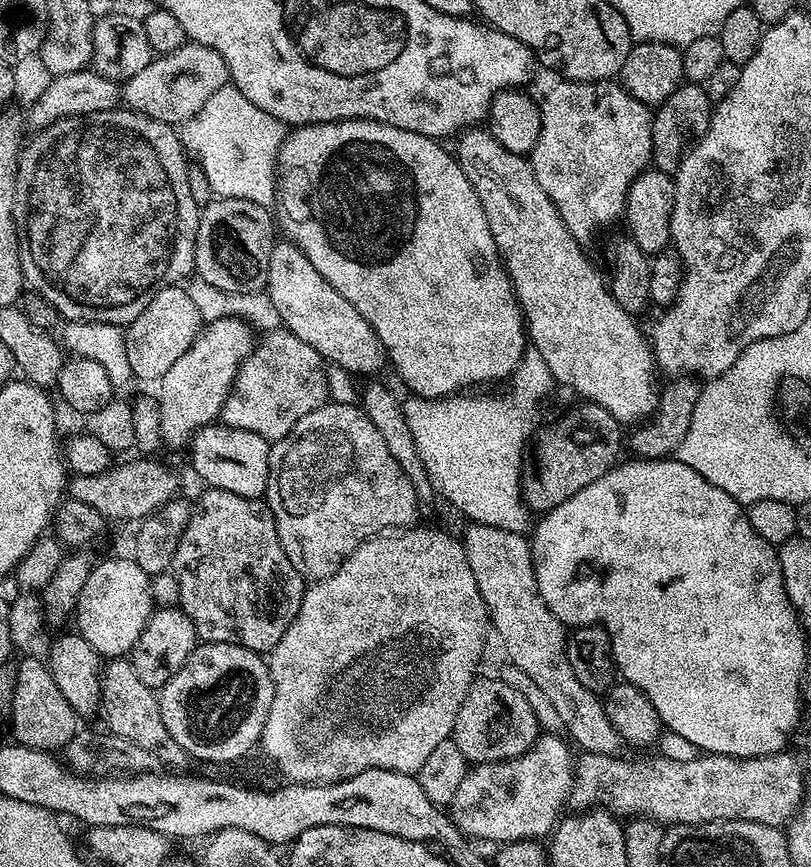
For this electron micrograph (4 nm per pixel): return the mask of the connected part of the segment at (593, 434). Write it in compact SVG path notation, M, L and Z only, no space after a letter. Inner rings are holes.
M580 402L577 408L558 417L549 428L542 428L536 436L539 438L537 444L531 445L530 462L523 465L520 478L524 502L529 509L536 514L549 512L616 467L621 459L620 431L620 421L602 406L591 402Z

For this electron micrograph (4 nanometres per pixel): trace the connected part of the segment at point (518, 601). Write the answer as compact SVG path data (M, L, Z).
M472 524L466 536L462 538L464 551L467 554L467 564L470 566L474 580L478 582L479 592L482 594L484 605L486 605L493 631L497 632L502 646L508 657L507 661L518 666L524 674L533 679L534 684L542 692L554 710L558 718L562 719L563 729L567 737L581 747L580 750L590 753L617 755L624 746L621 736L613 728L609 716L605 712L601 697L582 686L582 682L574 675L571 669L567 651L567 631L565 625L561 624L549 607L542 600L537 588L536 570L533 566L531 545L523 533L504 531L498 527Z

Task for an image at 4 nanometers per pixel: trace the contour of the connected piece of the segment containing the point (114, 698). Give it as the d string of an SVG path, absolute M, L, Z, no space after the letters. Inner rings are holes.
M124 658L111 659L103 669L100 689L100 714L111 735L130 739L136 745L153 755L157 763L174 766L180 770L190 757L187 749L178 745L166 730L161 720L160 703L157 693L150 689L133 670L131 661Z

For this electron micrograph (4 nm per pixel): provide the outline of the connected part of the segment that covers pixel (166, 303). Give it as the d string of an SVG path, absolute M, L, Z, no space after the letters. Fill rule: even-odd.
M173 286L158 290L150 306L146 306L146 310L142 310L142 314L138 314L138 318L134 318L134 322L126 328L126 355L133 377L137 381L159 381L160 376L166 374L166 370L194 342L201 327L200 315L198 310L194 310L194 302L190 302L187 287Z

